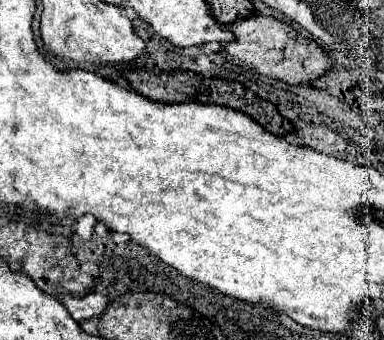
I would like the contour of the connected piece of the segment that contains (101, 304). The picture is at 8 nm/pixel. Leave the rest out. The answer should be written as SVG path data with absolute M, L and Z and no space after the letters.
M89 292L83 298L59 296L59 302L65 304L69 314L77 322L85 322L85 320L89 320L93 316L101 316L109 306L109 298L105 294L99 294L99 292Z

